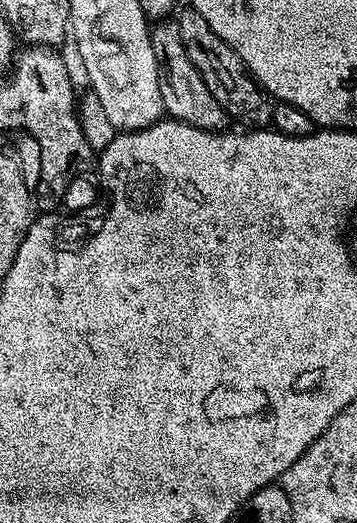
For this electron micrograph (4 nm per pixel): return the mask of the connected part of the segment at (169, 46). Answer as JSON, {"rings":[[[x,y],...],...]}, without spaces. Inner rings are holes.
{"rings":[[[165,18],[151,25],[154,58],[158,58],[158,91],[162,93],[162,106],[171,119],[186,122],[190,126],[198,126],[207,132],[222,132],[229,127],[230,117],[227,110],[210,94],[206,82],[202,82],[202,74],[190,62],[186,54],[186,46],[182,46],[180,26],[175,19]]]}

